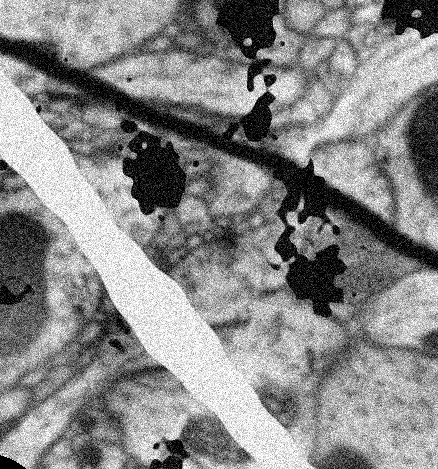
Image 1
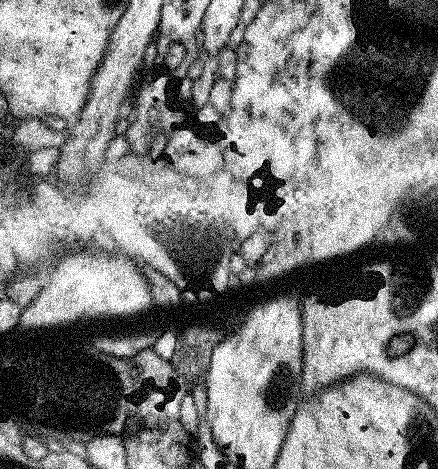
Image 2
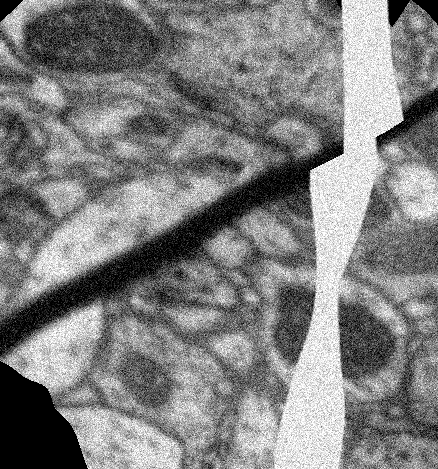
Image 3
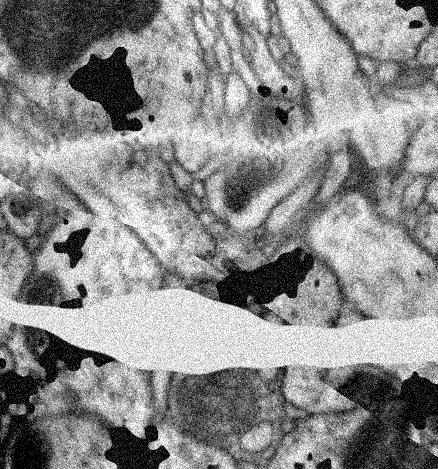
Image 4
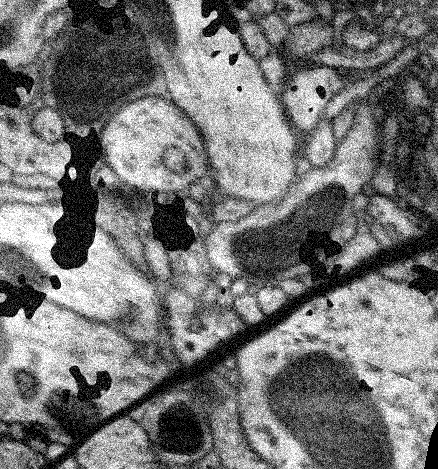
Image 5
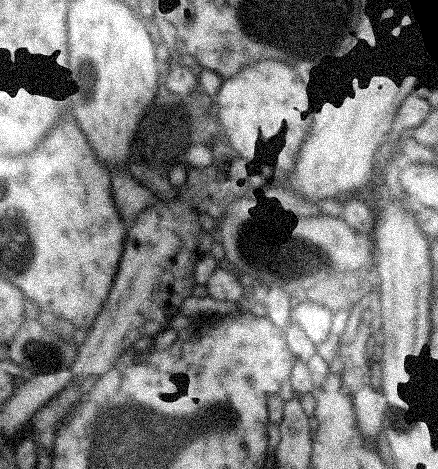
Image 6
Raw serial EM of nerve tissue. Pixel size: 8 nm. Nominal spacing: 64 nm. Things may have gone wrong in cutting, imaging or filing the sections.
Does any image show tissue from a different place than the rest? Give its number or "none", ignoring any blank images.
3

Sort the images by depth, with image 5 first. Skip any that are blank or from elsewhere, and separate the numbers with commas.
5, 2, 6, 4, 1

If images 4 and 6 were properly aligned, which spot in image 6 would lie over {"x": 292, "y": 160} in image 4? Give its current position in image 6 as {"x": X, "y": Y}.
{"x": 321, "y": 248}

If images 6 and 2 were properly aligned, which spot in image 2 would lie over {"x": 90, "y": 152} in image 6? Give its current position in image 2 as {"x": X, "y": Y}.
{"x": 303, "y": 334}

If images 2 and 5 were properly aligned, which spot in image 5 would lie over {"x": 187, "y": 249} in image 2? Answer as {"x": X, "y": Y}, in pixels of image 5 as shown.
{"x": 267, "y": 240}

